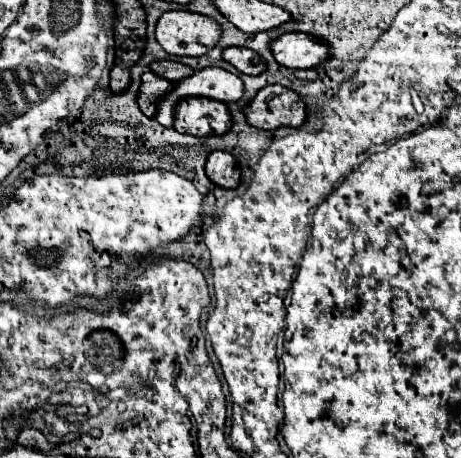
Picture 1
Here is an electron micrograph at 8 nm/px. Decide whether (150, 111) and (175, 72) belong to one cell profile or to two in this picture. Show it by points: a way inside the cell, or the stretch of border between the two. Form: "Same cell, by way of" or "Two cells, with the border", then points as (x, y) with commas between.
Two cells, with the border (150, 70), (153, 71), (153, 73), (156, 73), (159, 77), (164, 77), (165, 79), (167, 79), (167, 81), (172, 81), (174, 84), (176, 84)

